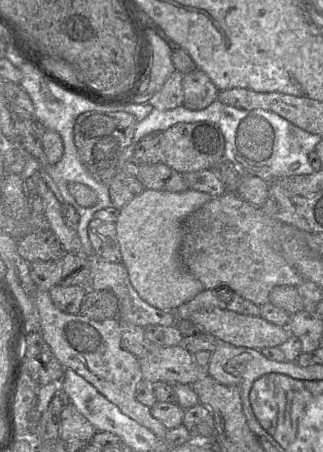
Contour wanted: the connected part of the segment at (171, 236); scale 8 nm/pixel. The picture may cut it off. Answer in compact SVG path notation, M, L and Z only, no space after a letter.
M144 189L119 210L115 225L121 262L128 271L133 288L150 305L175 311L205 290L200 280L183 265L180 248L184 220L212 198L207 193L192 189L176 193Z

